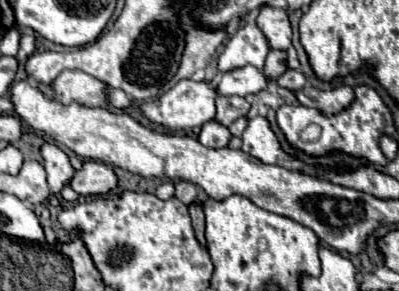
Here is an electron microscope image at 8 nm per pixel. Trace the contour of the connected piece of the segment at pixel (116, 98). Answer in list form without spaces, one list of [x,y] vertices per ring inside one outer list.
[[[106,86],[106,96],[108,96],[108,100],[110,100],[116,108],[126,108],[126,106],[130,106],[130,102],[132,102],[122,90],[116,90],[116,88],[112,90],[110,86]]]

